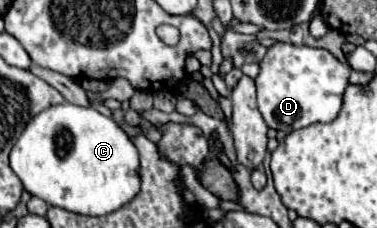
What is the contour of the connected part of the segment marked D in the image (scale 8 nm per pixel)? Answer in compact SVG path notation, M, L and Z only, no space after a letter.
M275 43L267 49L259 65L261 73L255 79L257 107L269 127L291 133L313 123L329 123L341 111L343 91L351 69L337 61L329 51L307 45L295 47L289 43Z

